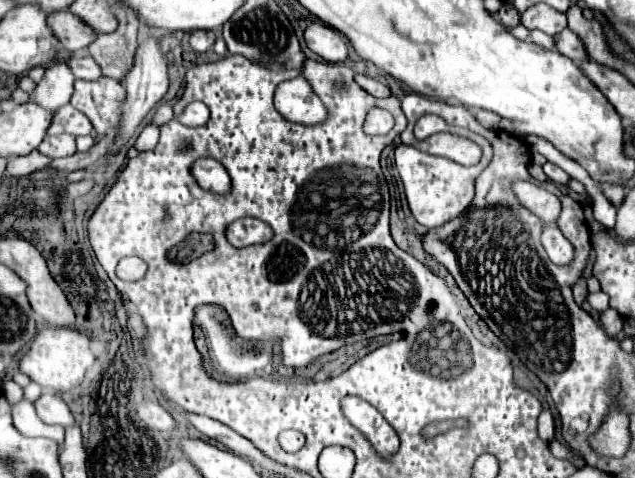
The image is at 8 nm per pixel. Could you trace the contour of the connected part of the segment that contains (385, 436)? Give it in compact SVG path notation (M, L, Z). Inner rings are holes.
M344 397L342 399L344 417L372 443L376 453L384 459L392 457L400 449L400 439L388 421L364 399Z

